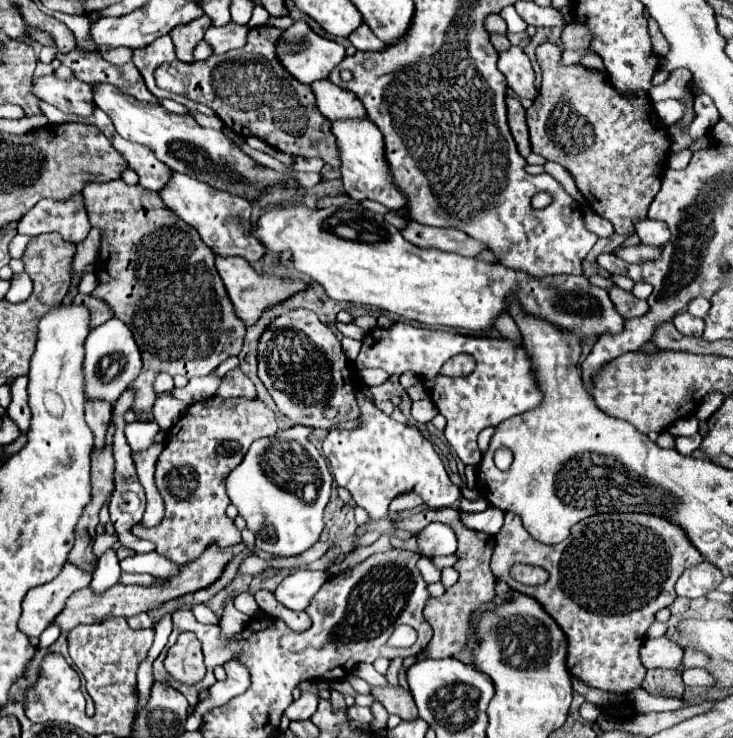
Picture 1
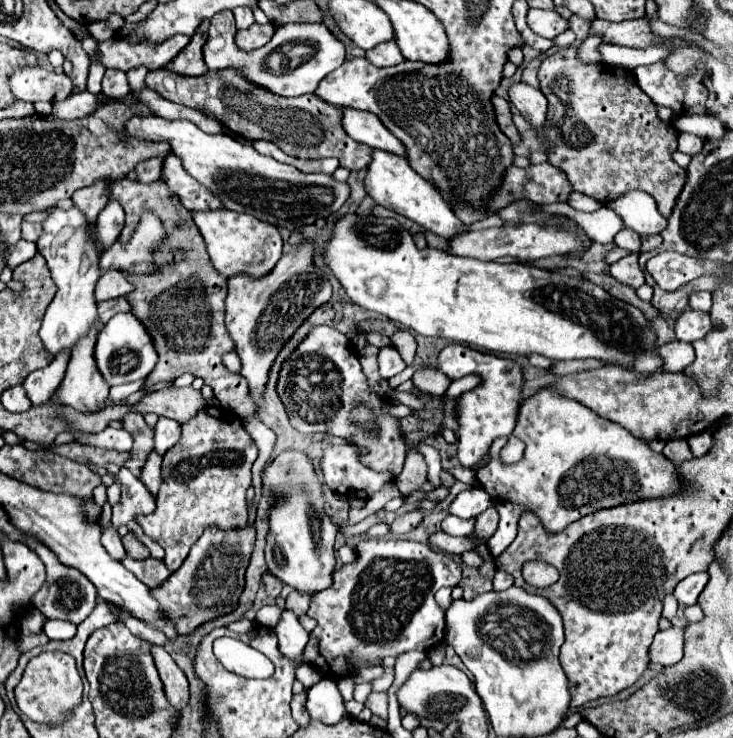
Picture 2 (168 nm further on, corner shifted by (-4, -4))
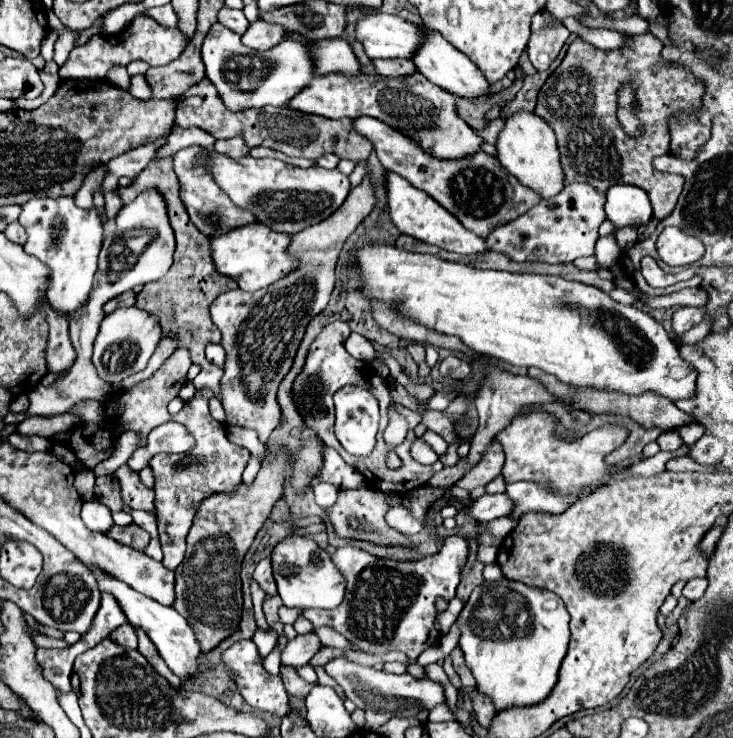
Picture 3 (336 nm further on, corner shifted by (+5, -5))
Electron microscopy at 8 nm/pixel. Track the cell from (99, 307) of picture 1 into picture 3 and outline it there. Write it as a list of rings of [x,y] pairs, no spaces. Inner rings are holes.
[[[128,290],[128,292],[112,298],[112,300],[104,306],[104,312],[110,314],[110,312],[114,312],[114,310],[120,308],[120,306],[134,306],[134,304],[136,304],[136,294],[134,294],[132,290]]]

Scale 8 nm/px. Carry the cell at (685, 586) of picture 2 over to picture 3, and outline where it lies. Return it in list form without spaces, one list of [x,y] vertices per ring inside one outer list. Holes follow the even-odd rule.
[[[694,578],[684,586],[684,596],[690,598],[690,600],[698,600],[702,597],[706,588],[708,586],[708,581],[706,578]]]

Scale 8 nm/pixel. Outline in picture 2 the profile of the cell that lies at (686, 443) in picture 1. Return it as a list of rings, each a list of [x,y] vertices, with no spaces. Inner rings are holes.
[[[701,431],[701,433],[695,433],[695,435],[689,435],[687,437],[687,443],[691,447],[691,453],[693,457],[701,457],[709,451],[713,439],[711,439],[711,433],[709,431]]]

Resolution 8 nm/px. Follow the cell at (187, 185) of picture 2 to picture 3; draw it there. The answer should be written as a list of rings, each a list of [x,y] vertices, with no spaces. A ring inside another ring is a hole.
[[[190,146],[190,148],[184,148],[182,152],[178,152],[174,156],[174,170],[180,178],[180,198],[188,210],[188,216],[192,220],[192,224],[208,238],[214,238],[222,232],[230,232],[234,228],[240,228],[240,226],[246,226],[246,224],[252,224],[256,222],[256,216],[252,212],[246,212],[244,208],[238,208],[220,188],[218,184],[214,182],[214,178],[210,176],[206,164],[198,164],[198,168],[194,168],[192,160],[196,156],[202,156],[202,160],[206,162],[206,158],[210,156],[210,150],[208,148],[202,148],[202,146]]]

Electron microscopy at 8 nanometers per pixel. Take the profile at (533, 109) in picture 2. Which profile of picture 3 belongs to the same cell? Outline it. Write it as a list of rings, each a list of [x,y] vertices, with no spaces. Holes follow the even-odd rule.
[[[518,112],[512,118],[508,118],[504,130],[498,136],[496,150],[498,150],[496,158],[500,160],[500,164],[512,176],[516,176],[522,186],[528,186],[530,190],[538,192],[540,198],[552,198],[562,192],[564,172],[558,158],[556,136],[550,130],[550,126],[534,112]]]

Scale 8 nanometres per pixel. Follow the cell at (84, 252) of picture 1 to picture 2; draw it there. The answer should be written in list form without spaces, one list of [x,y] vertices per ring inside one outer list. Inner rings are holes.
[[[109,201],[93,225],[95,239],[101,245],[101,249],[109,249],[111,243],[119,239],[123,223],[125,223],[125,215],[123,215],[121,205],[117,201]]]

